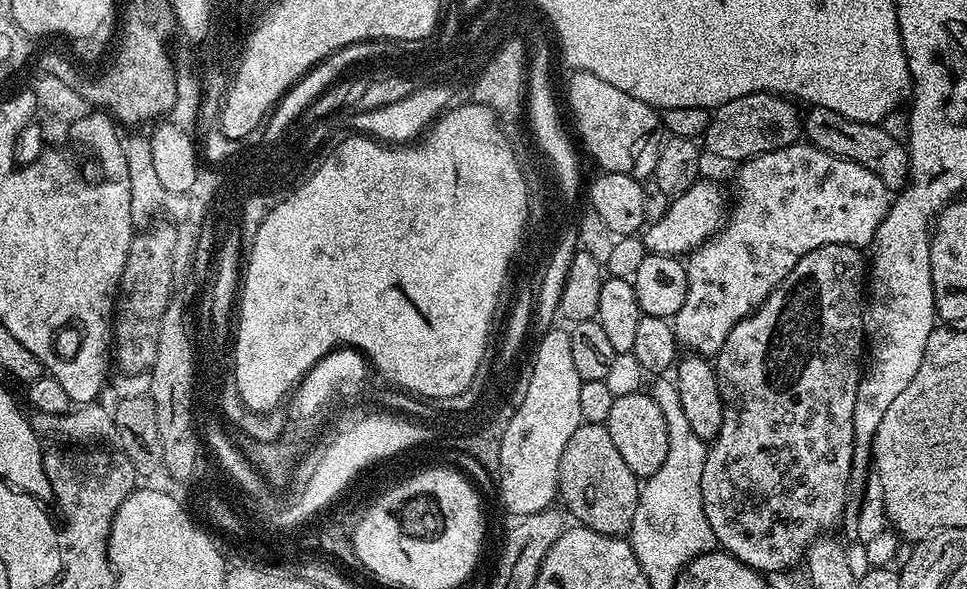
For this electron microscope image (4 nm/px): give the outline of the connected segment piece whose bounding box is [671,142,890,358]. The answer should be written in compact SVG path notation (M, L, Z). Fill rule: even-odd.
M797 142L785 148L755 156L743 161L737 168L740 169L736 172L736 201L733 204L731 201L730 211L727 213L719 231L709 237L700 247L693 249L687 257L688 285L686 286L686 302L682 302L682 310L678 310L678 314L671 321L671 326L676 331L677 345L697 356L715 357L716 353L722 350L730 330L734 330L734 326L738 326L738 322L742 322L759 308L762 301L782 283L786 278L786 274L790 274L790 270L803 256L818 250L822 246L848 244L851 248L863 249L865 246L871 245L878 226L882 226L882 218L886 218L888 213L890 203L888 187L870 170L866 170L866 166L862 166L858 162L850 162L846 158L838 158L826 150L818 150L814 145L807 142Z

